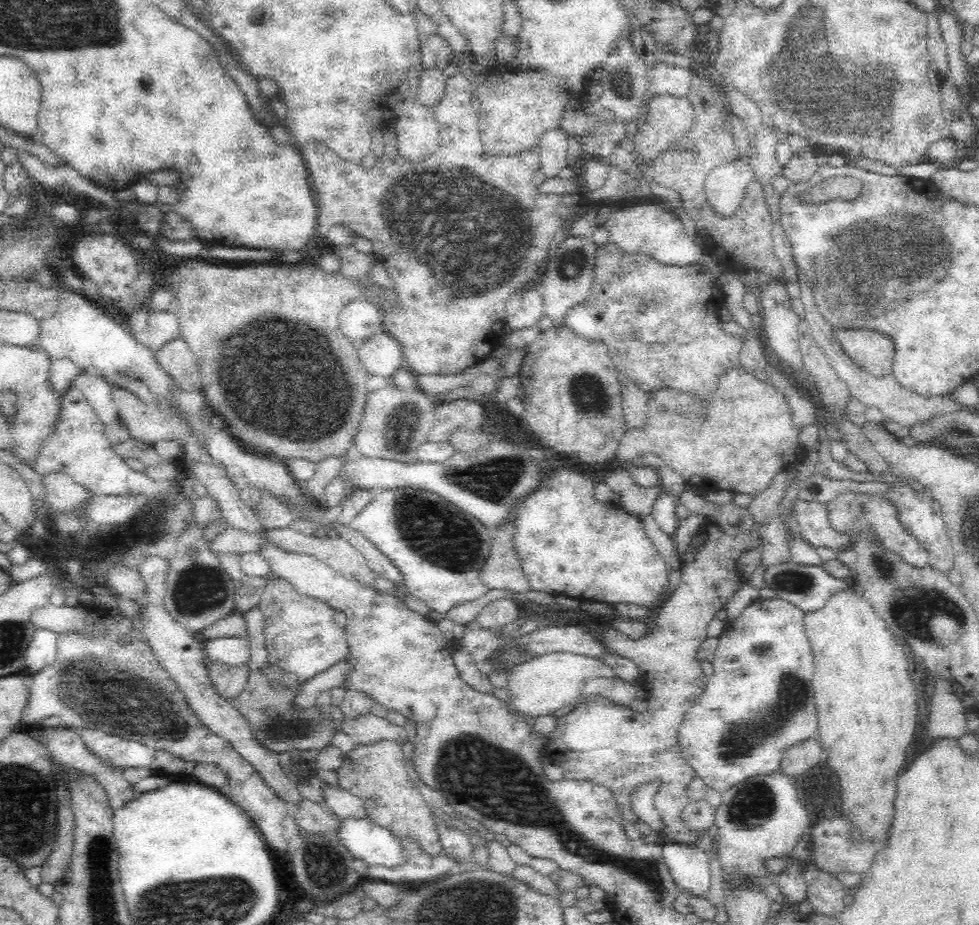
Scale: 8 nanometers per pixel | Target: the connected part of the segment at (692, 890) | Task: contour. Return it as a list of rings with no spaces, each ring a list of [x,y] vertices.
[[[666,844],[662,850],[664,864],[670,868],[674,884],[692,896],[704,896],[712,886],[710,858],[704,850],[686,844]]]

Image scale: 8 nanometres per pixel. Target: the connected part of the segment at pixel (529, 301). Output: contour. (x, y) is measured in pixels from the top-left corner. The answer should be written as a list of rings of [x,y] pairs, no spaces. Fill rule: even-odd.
[[[534,286],[522,290],[522,308],[520,312],[508,316],[506,322],[506,330],[524,330],[524,328],[536,328],[538,322],[544,316],[544,308],[542,308],[542,298],[538,294],[538,290]]]

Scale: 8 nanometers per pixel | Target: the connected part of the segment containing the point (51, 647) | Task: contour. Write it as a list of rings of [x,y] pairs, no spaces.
[[[36,630],[32,640],[28,642],[26,656],[24,656],[24,672],[26,676],[38,676],[44,668],[56,662],[58,648],[56,648],[56,632]]]

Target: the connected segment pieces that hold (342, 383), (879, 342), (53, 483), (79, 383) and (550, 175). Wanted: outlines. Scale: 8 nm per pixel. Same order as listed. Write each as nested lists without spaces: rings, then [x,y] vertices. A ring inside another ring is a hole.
[[[184,260],[174,268],[174,282],[168,286],[174,294],[174,312],[172,316],[176,318],[178,324],[178,338],[186,344],[186,348],[192,352],[192,358],[196,366],[200,368],[200,382],[202,382],[202,396],[206,400],[206,408],[212,410],[212,416],[220,416],[230,432],[230,438],[238,440],[238,444],[248,452],[258,458],[274,456],[274,458],[302,458],[308,462],[326,462],[332,458],[344,458],[348,456],[348,450],[356,446],[354,438],[360,432],[360,422],[362,422],[362,412],[364,406],[370,398],[370,392],[366,390],[366,370],[358,362],[356,354],[350,354],[348,346],[342,336],[338,334],[320,334],[320,332],[338,332],[336,316],[354,300],[358,300],[360,294],[364,294],[370,286],[368,280],[364,278],[362,282],[350,282],[346,280],[340,270],[336,274],[326,274],[318,264],[250,264],[250,266],[214,266],[206,264],[208,260]],[[304,326],[308,330],[314,330],[318,334],[304,334]]]
[[[842,328],[834,334],[862,372],[876,378],[894,376],[894,358],[898,348],[888,334],[862,328]]]
[[[50,472],[50,474],[42,476],[42,480],[44,480],[44,494],[48,498],[48,506],[56,514],[62,514],[66,510],[80,506],[90,494],[84,490],[84,486],[76,484],[64,472]]]
[[[82,372],[82,376],[78,376],[74,380],[74,386],[80,388],[88,406],[94,410],[96,416],[100,416],[100,420],[106,426],[118,418],[118,408],[116,408],[114,398],[112,398],[114,386],[108,384],[104,378],[90,376],[88,372]]]
[[[560,128],[546,132],[540,140],[540,150],[538,152],[538,172],[542,172],[548,180],[560,178],[562,172],[566,170],[566,156],[570,152],[570,136]]]

